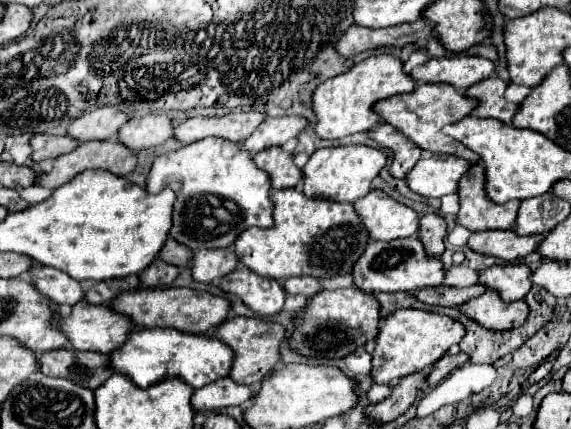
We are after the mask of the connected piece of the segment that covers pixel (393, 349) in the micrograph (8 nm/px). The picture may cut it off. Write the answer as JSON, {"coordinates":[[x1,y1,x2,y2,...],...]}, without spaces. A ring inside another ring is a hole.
{"coordinates":[[398,309,384,319,376,337,378,345,372,353,372,379,376,383,396,383,410,373,432,367,452,345,462,341,464,329,466,327,460,321,446,315,422,309]]}

